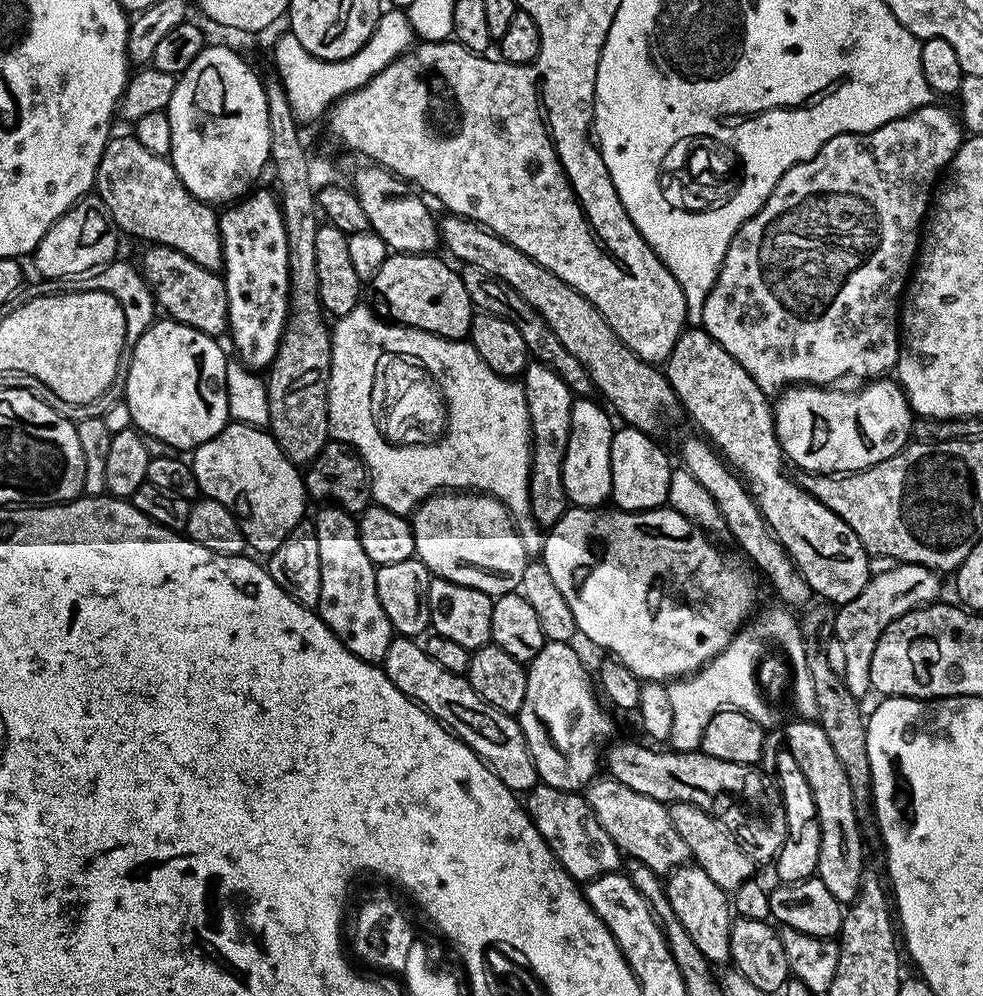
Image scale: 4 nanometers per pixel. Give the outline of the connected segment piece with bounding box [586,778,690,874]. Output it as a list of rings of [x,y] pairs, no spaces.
[[[597,778],[587,785],[586,799],[602,830],[614,838],[621,853],[642,862],[642,866],[650,866],[650,870],[657,874],[667,874],[673,868],[689,863],[688,847],[686,842],[682,842],[678,830],[674,830],[674,822],[670,822],[667,807],[646,794],[638,794],[638,790],[628,784],[618,782],[615,778],[607,779]]]

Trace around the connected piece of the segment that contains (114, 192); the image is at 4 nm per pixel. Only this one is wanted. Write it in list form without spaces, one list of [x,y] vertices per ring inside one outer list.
[[[113,135],[109,139],[96,171],[94,192],[106,206],[106,210],[110,210],[117,229],[125,237],[137,236],[140,240],[148,240],[144,242],[149,245],[165,244],[167,248],[178,250],[178,254],[186,254],[190,262],[198,262],[198,266],[211,272],[220,272],[223,269],[224,255],[217,209],[211,203],[190,194],[190,190],[182,186],[182,178],[178,178],[171,159],[150,154],[150,150],[146,150],[146,146],[142,146],[142,142],[138,142],[135,135]]]

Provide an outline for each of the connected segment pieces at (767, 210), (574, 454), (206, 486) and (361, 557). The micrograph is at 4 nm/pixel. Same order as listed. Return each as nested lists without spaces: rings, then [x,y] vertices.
[[[936,107],[917,108],[909,116],[898,118],[872,132],[847,132],[830,138],[830,142],[826,142],[814,158],[786,170],[778,186],[774,186],[770,198],[766,198],[763,206],[734,234],[718,278],[706,298],[702,327],[751,374],[754,382],[766,394],[779,393],[789,386],[832,386],[840,382],[843,376],[884,378],[895,369],[900,357],[898,333],[902,328],[902,297],[922,244],[922,225],[930,211],[938,177],[951,165],[962,143],[961,121],[956,116],[955,120],[946,109]]]
[[[576,398],[570,414],[570,442],[566,446],[566,458],[562,466],[562,482],[566,486],[569,501],[578,508],[599,509],[603,500],[612,494],[610,478],[610,442],[614,431],[613,417],[592,398]]]
[[[229,422],[214,438],[191,453],[190,463],[201,493],[222,502],[242,526],[245,545],[253,553],[267,554],[282,546],[282,538],[305,519],[304,478],[301,469],[286,458],[272,433],[254,424]]]
[[[320,506],[314,515],[318,534],[318,555],[322,562],[322,594],[318,598],[318,614],[326,626],[358,658],[367,664],[379,665],[390,650],[394,635],[390,618],[378,602],[376,585],[377,565],[366,558],[360,541],[360,525],[357,517],[345,508]]]

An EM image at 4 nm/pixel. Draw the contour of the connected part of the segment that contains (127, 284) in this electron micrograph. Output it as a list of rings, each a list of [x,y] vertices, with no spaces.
[[[117,258],[111,264],[105,264],[103,268],[77,279],[74,288],[77,292],[104,291],[110,293],[121,304],[122,313],[125,314],[125,344],[122,346],[119,368],[114,374],[113,381],[106,386],[104,392],[98,394],[92,401],[86,401],[84,404],[79,405],[78,408],[79,418],[103,417],[106,410],[110,410],[110,406],[119,404],[124,400],[124,387],[126,386],[126,378],[132,361],[132,348],[138,342],[138,338],[142,338],[145,330],[157,319],[158,305],[156,299],[152,296],[152,291],[150,291],[144,280],[141,269],[137,265],[135,268],[134,265],[127,264],[123,258]]]

